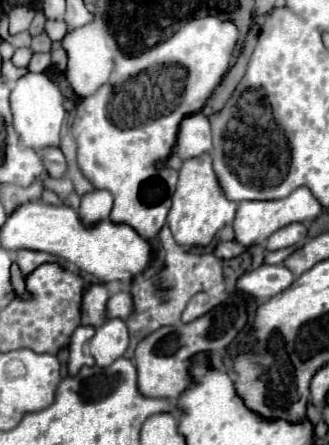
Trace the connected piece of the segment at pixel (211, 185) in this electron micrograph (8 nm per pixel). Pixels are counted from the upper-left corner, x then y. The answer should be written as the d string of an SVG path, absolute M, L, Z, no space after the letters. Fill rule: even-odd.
M203 154L195 160L185 160L179 170L179 182L173 196L173 206L167 216L167 226L173 232L173 238L181 246L207 246L215 234L233 222L235 202L225 198L211 168L211 154Z

